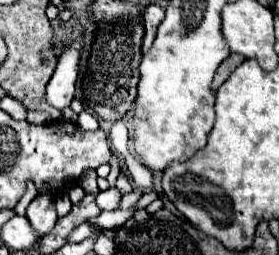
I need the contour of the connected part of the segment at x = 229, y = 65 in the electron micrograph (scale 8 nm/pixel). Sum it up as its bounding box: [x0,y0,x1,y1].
[211,53,245,91]

